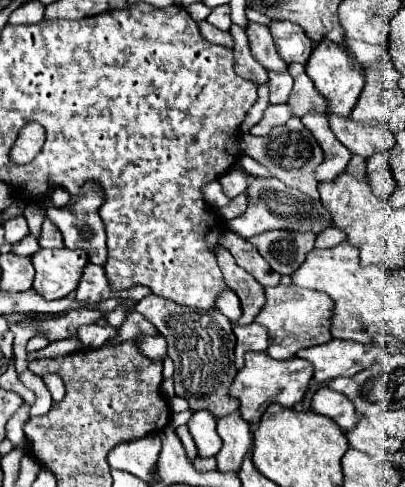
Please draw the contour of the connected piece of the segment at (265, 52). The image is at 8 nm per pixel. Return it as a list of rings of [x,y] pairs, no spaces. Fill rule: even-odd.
[[[250,23],[246,29],[246,35],[248,35],[252,55],[258,59],[258,63],[262,63],[266,71],[286,71],[288,69],[288,65],[280,59],[266,25]]]

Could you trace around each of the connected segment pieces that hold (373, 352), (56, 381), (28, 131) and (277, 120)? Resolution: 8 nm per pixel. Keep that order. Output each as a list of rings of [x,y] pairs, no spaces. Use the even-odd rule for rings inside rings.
[[[332,339],[324,345],[298,351],[298,357],[310,361],[314,365],[314,381],[324,383],[336,377],[354,377],[362,369],[370,367],[382,351],[384,349],[374,343],[362,345],[356,341]]]
[[[46,374],[43,376],[43,381],[51,393],[52,399],[59,402],[65,396],[65,385],[59,375]]]
[[[28,123],[22,131],[20,131],[20,137],[18,141],[14,143],[14,151],[12,151],[12,159],[16,163],[28,163],[32,161],[42,145],[44,145],[44,139],[46,139],[46,133],[44,133],[44,127],[38,125],[38,123]],[[18,149],[18,151],[16,151]]]
[[[270,105],[264,111],[264,117],[250,129],[250,133],[252,135],[268,135],[272,127],[284,125],[290,117],[292,117],[290,115],[290,107],[286,107],[286,105]]]

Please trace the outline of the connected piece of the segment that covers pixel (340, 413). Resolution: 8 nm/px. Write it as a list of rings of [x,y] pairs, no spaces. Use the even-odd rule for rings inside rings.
[[[322,387],[320,391],[316,391],[312,399],[312,411],[334,419],[342,429],[354,429],[358,419],[362,419],[362,415],[358,415],[358,411],[354,409],[352,401],[330,387]]]

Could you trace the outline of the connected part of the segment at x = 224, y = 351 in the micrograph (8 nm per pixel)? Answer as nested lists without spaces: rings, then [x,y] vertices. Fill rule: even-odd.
[[[148,295],[146,299],[138,301],[136,309],[142,313],[158,331],[162,331],[164,339],[168,341],[168,355],[174,359],[174,385],[176,395],[186,397],[190,409],[206,409],[216,419],[236,411],[240,407],[238,399],[228,393],[236,377],[234,367],[234,333],[232,323],[218,311],[218,309],[194,309],[186,305],[178,305],[174,301]],[[210,331],[210,335],[208,335]]]

